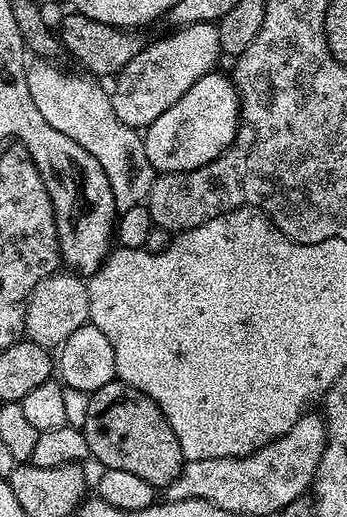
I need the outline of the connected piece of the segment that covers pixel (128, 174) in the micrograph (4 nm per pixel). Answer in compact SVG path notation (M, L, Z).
M38 63L28 70L31 98L40 114L56 130L70 136L102 165L111 183L115 207L124 211L148 198L155 180L155 170L147 159L144 140L138 130L124 125L115 115L113 98L100 80L92 75L64 73L53 63Z

